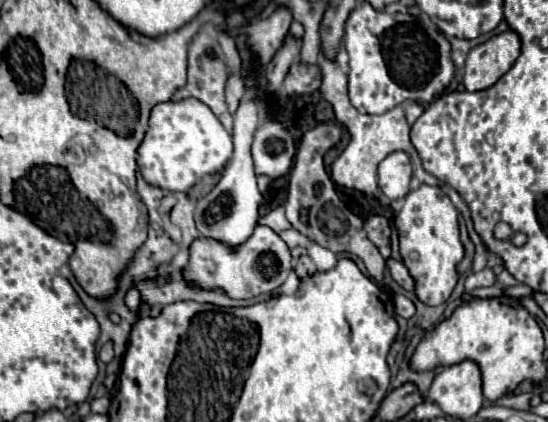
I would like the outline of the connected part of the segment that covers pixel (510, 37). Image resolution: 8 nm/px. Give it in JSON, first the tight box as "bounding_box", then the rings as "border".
{"bounding_box":[463,28,521,92],"border":[[[511,28],[491,36],[487,42],[477,44],[465,62],[463,84],[469,92],[493,86],[517,60],[521,40]]]}

